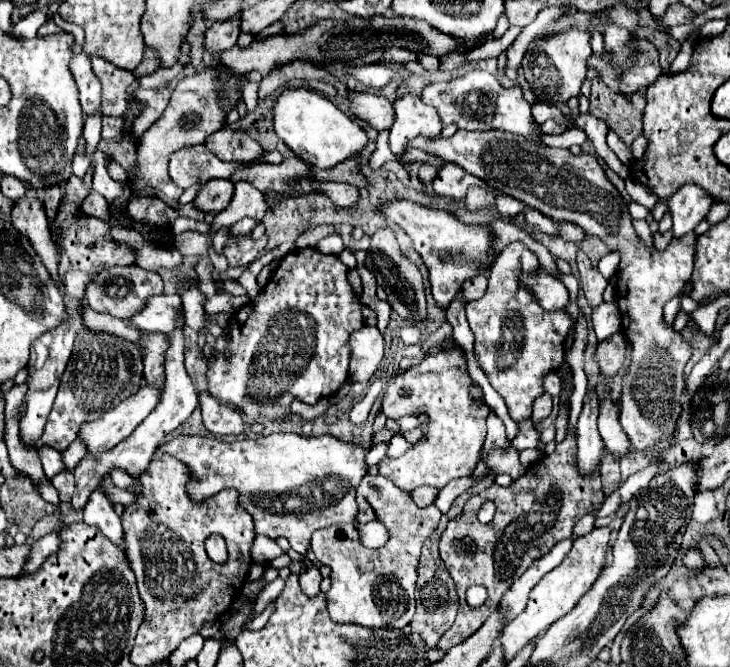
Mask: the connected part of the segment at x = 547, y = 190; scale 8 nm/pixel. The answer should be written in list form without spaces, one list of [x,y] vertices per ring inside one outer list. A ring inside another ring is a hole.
[[[466,130],[456,132],[448,140],[436,138],[426,142],[424,138],[416,138],[410,148],[422,148],[444,162],[462,166],[494,190],[524,202],[556,222],[574,222],[582,226],[586,234],[596,234],[606,242],[610,252],[620,254],[616,306],[622,316],[622,332],[632,350],[632,362],[622,374],[620,424],[632,446],[638,450],[648,450],[654,442],[666,446],[682,412],[680,396],[684,392],[684,366],[692,356],[692,346],[664,322],[662,308],[692,276],[696,234],[690,232],[682,238],[672,238],[666,250],[646,246],[632,226],[628,204],[624,204],[620,192],[604,174],[598,158],[586,152],[574,156],[566,148],[540,146],[536,140],[526,140],[524,136],[514,136],[510,132]]]

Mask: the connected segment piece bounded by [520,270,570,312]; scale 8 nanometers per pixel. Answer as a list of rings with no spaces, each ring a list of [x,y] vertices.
[[[540,270],[536,276],[522,276],[520,282],[526,284],[530,290],[534,290],[534,294],[538,296],[538,302],[548,312],[564,308],[570,302],[568,288],[560,280],[548,276],[544,270]]]

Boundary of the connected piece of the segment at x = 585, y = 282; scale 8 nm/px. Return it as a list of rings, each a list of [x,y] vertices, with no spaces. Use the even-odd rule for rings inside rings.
[[[578,250],[578,254],[576,254],[576,264],[578,264],[580,282],[582,282],[582,290],[586,294],[586,300],[594,308],[602,302],[602,292],[604,292],[608,282],[606,282],[606,278],[602,278],[598,274],[598,270],[590,264],[588,256],[582,250]]]

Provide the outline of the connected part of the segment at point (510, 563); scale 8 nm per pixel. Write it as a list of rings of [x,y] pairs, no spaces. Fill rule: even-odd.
[[[568,424],[568,436],[564,442],[556,446],[552,454],[546,454],[540,462],[540,472],[532,470],[526,472],[520,480],[514,480],[510,486],[502,488],[498,484],[492,484],[490,488],[474,494],[466,506],[464,506],[464,516],[454,518],[448,522],[446,530],[440,536],[440,556],[452,574],[458,596],[460,596],[460,610],[456,616],[456,622],[444,632],[444,636],[438,642],[438,648],[450,650],[452,646],[460,644],[468,636],[472,636],[484,620],[494,612],[498,602],[502,600],[504,592],[512,586],[514,576],[522,576],[534,560],[540,556],[548,554],[550,548],[572,534],[574,524],[590,512],[596,512],[604,500],[600,476],[594,476],[594,480],[582,480],[578,476],[578,464],[576,464],[576,430],[570,428]],[[484,502],[494,502],[496,512],[492,522],[480,524],[476,514],[480,512],[480,506]],[[458,536],[470,536],[478,550],[474,556],[462,556],[454,552],[450,546],[454,538]],[[472,584],[482,584],[488,590],[488,598],[482,606],[472,608],[466,602],[466,590]]]

